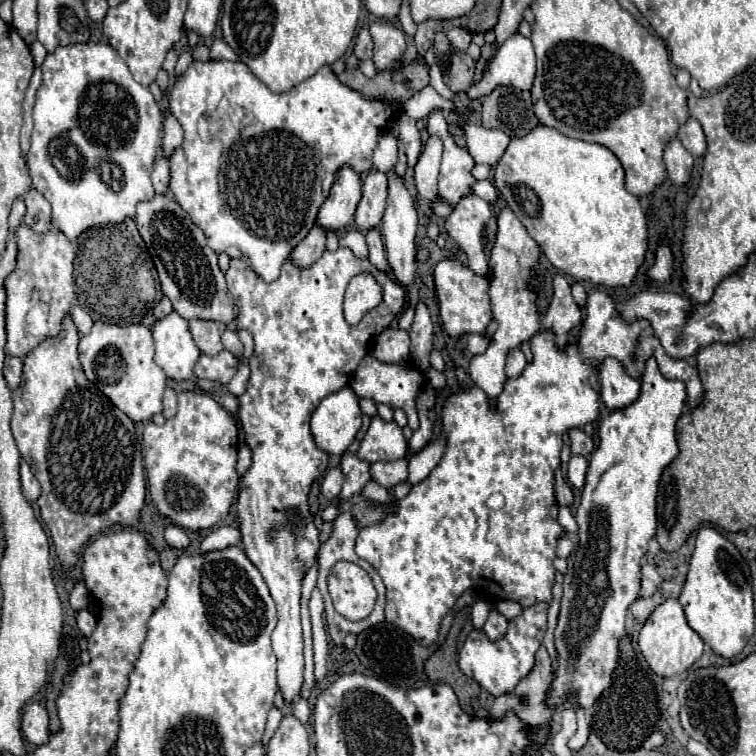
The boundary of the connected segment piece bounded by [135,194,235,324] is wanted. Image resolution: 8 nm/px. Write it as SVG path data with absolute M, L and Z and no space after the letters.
M157 194L153 200L137 204L135 222L157 266L163 294L173 302L175 312L187 320L203 318L231 324L235 304L225 286L225 276L217 266L217 254L207 246L205 234L191 222L183 208L173 198Z

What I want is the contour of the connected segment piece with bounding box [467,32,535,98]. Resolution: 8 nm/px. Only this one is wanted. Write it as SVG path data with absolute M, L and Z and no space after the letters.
M519 32L513 34L493 56L487 76L473 84L467 92L469 98L487 96L495 86L513 86L531 90L535 78L535 52L529 38Z

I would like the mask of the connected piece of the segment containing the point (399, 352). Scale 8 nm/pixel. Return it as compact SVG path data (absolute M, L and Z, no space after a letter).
M387 328L379 336L375 336L375 344L371 346L371 356L387 362L387 364L399 364L409 360L409 334L399 328Z

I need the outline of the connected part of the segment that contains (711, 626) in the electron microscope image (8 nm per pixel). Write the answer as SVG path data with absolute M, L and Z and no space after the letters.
M705 526L697 534L687 580L679 596L689 626L723 658L737 656L755 630L755 608L751 592L751 574L739 550L715 528Z

